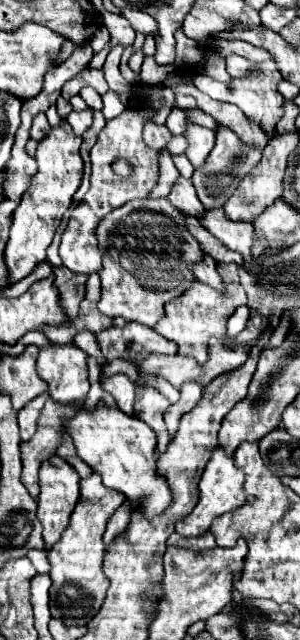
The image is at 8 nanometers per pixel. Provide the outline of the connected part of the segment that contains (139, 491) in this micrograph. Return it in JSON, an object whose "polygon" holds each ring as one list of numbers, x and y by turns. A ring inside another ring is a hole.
{"polygon":[[108,406,94,408,92,412,78,410,78,414,72,420,66,420,64,426,76,444,78,456,90,464,102,478,104,486,122,492,146,518,154,518,170,506,172,492,166,478,156,472,156,434,150,426]]}

